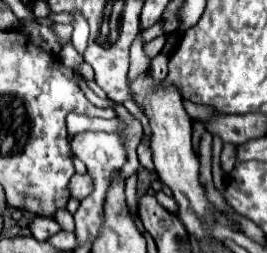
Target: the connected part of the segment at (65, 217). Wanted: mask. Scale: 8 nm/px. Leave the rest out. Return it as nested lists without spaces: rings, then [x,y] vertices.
[[[66,209],[57,210],[54,219],[58,222],[63,230],[71,232],[75,231],[74,217]]]

